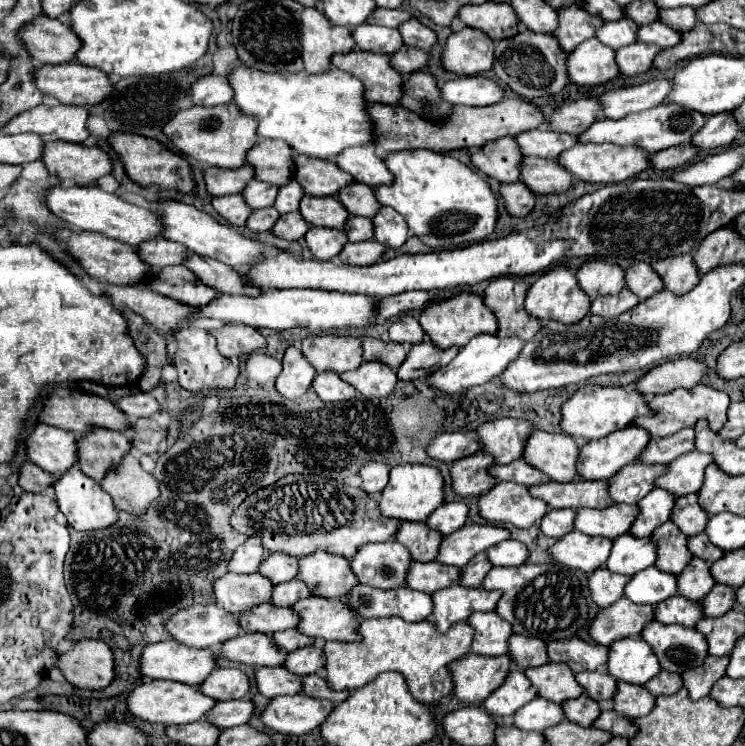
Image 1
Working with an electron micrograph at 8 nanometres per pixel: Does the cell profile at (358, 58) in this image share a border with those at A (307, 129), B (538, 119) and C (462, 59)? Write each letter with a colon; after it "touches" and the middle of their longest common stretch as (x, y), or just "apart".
A: touches (353, 76)
B: touches (383, 103)
C: apart

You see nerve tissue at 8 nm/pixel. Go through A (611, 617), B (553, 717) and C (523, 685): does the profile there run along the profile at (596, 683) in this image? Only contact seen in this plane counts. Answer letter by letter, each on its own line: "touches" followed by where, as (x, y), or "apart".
A: apart
B: apart
C: apart

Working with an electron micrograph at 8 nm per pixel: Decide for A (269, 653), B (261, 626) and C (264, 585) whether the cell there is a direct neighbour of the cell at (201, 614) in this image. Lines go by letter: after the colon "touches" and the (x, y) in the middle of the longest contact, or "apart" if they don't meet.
A: touches (230, 638)
B: touches (238, 624)
C: touches (225, 609)

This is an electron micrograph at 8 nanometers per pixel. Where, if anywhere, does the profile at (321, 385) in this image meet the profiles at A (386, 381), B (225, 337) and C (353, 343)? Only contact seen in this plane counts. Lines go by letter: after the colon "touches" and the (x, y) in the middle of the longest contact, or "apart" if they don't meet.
A: touches (348, 383)
B: apart
C: touches (330, 371)

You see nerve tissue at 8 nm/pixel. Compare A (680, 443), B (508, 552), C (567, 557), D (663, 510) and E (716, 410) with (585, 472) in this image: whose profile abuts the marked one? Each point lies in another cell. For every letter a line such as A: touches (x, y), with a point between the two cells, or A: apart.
A: touches (643, 449)
B: apart
C: apart
D: apart
E: touches (643, 428)

